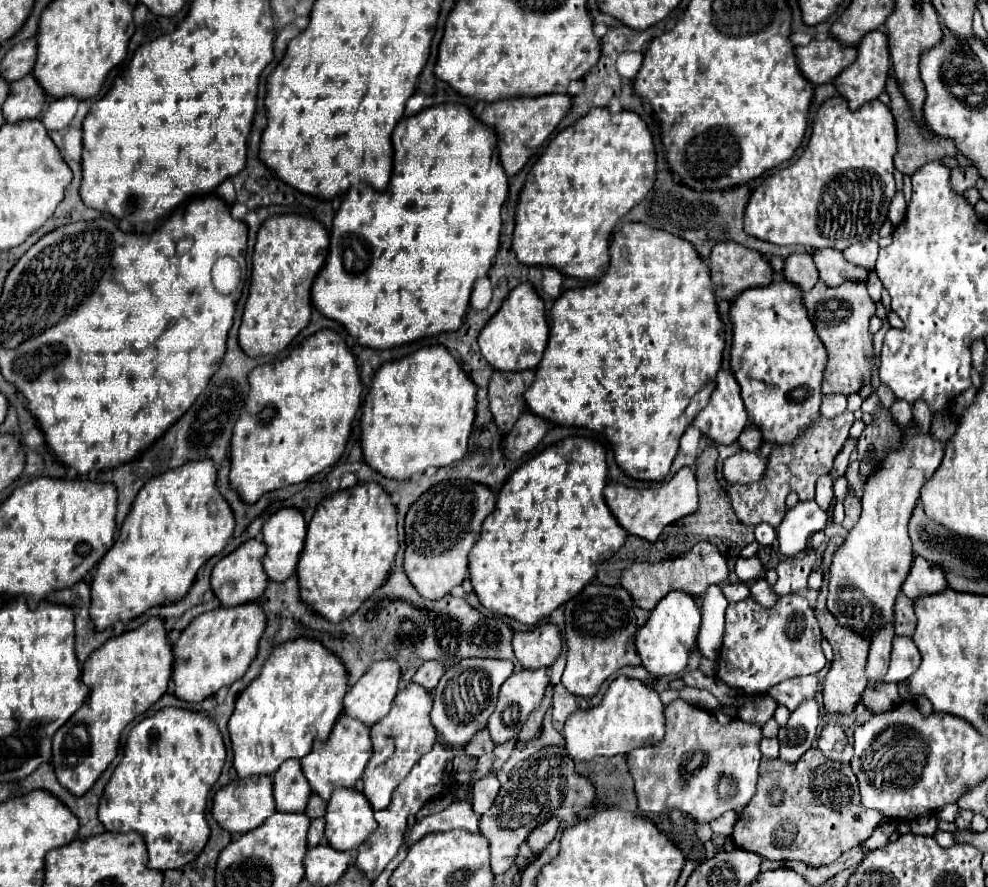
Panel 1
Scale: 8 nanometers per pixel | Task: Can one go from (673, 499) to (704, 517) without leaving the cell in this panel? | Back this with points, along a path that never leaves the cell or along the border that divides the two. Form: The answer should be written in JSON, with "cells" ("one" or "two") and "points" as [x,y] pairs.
{"cells":"two","points":[[629,534],[637,535],[646,541],[655,543],[666,525],[698,511],[699,493],[694,468]]}

